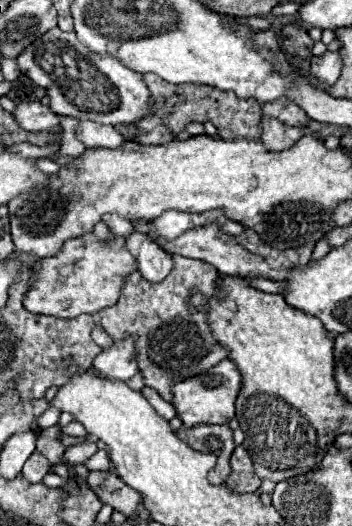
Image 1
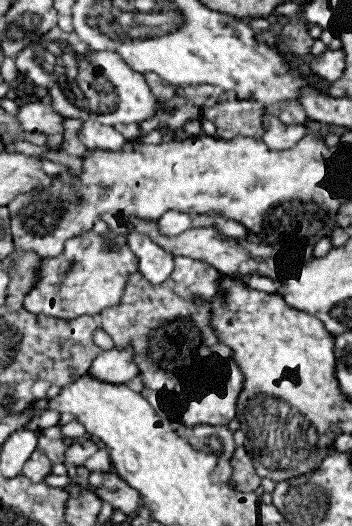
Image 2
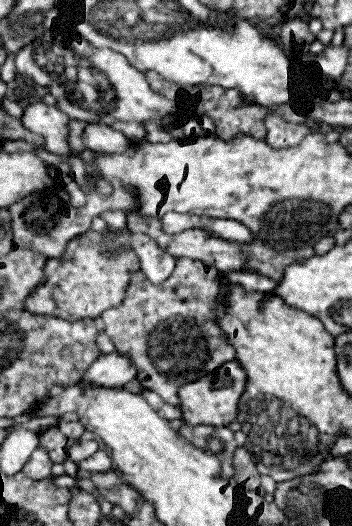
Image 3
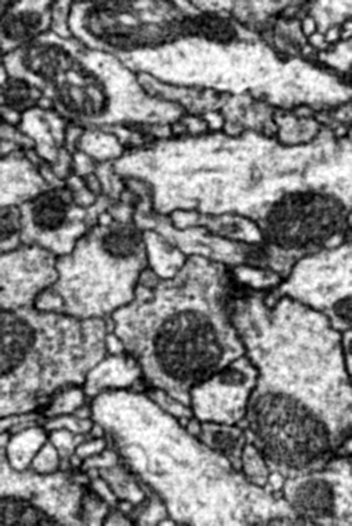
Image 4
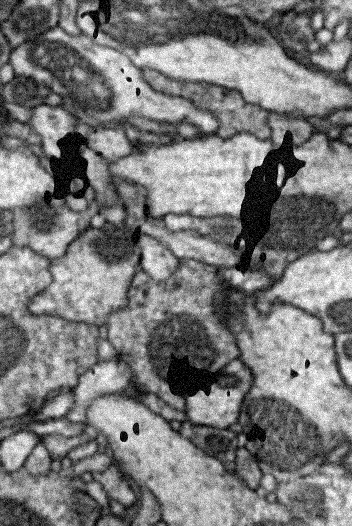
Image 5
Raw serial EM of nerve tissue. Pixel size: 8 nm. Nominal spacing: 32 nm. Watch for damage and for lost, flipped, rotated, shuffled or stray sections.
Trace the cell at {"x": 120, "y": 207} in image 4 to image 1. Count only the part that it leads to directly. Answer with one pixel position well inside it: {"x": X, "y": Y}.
{"x": 122, "y": 228}

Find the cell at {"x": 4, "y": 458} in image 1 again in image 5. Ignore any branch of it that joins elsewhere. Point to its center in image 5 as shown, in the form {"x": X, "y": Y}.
{"x": 14, "y": 451}

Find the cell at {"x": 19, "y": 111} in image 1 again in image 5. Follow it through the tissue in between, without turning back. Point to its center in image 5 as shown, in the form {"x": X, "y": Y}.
{"x": 56, "y": 124}

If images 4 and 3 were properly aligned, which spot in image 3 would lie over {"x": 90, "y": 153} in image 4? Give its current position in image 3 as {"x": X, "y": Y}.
{"x": 98, "y": 150}

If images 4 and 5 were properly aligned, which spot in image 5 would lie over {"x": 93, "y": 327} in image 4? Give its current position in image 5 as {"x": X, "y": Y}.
{"x": 85, "y": 330}

